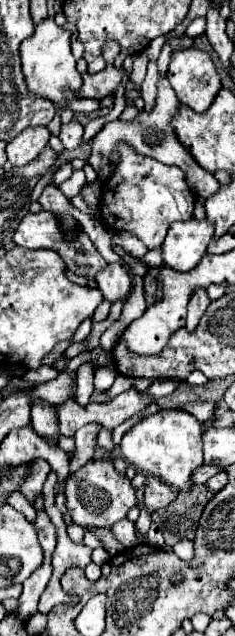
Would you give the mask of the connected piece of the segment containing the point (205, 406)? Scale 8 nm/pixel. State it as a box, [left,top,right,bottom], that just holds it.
[184,402,216,422]

